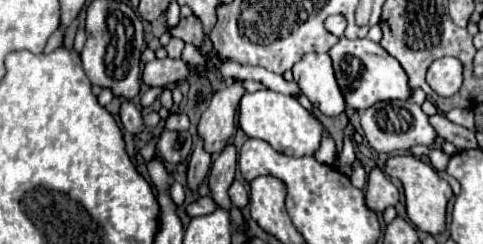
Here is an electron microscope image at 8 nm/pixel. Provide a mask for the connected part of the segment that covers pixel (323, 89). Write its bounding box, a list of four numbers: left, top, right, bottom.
[294,54,346,118]

